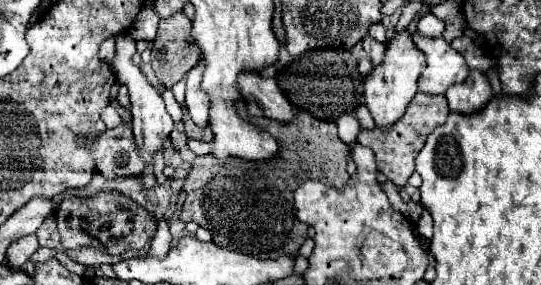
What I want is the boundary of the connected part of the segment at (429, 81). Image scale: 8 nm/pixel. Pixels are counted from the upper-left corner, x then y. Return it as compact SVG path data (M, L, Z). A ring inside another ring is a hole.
M414 33L414 43L424 51L428 67L420 73L418 91L430 95L444 95L448 87L462 83L468 77L468 65L458 51L444 41L444 37L430 39Z

